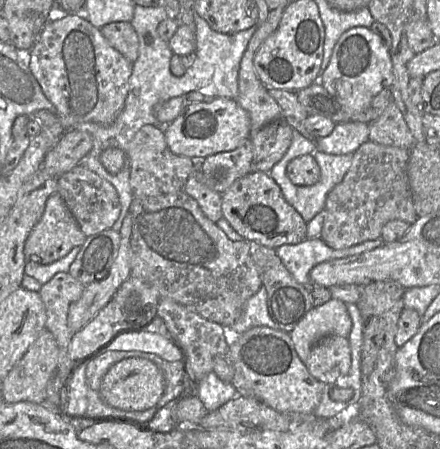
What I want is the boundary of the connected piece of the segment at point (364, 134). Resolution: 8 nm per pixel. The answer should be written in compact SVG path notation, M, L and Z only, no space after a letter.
M347 121L337 123L325 137L315 139L316 149L332 154L353 154L360 145L369 141L369 123Z

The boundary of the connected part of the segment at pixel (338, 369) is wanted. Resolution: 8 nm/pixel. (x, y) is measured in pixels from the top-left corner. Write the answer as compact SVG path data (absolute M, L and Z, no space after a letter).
M329 335L320 339L309 353L305 366L321 383L333 383L348 374L351 367L349 339Z

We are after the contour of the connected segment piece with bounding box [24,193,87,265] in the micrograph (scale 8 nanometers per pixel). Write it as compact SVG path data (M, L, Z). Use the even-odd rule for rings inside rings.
M52 194L46 201L41 219L34 226L24 245L26 263L51 264L66 256L74 247L81 247L87 236L59 194Z

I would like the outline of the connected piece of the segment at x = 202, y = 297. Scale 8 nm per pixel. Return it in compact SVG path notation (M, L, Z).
M183 190L156 197L133 197L129 212L132 218L130 278L150 285L160 298L171 299L226 329L233 325L249 298L262 286L250 253L250 241L228 238L205 216L197 201Z

